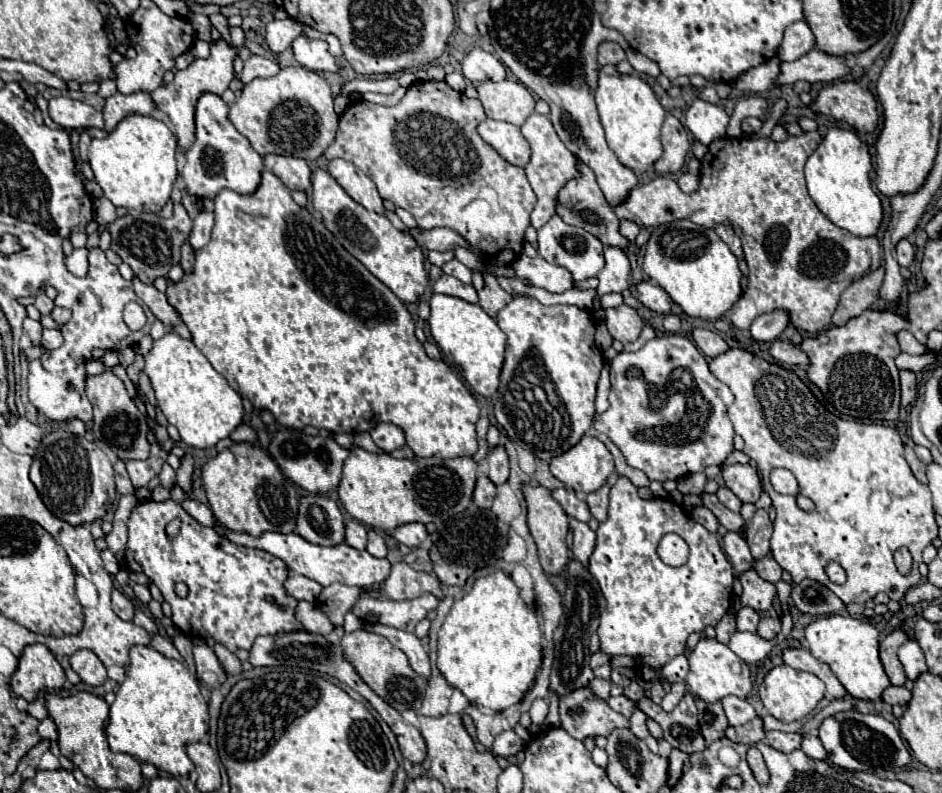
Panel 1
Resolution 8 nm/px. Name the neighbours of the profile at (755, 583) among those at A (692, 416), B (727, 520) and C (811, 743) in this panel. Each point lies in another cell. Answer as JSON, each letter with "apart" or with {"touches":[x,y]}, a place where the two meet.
{"A":"apart","B":"apart","C":"apart"}

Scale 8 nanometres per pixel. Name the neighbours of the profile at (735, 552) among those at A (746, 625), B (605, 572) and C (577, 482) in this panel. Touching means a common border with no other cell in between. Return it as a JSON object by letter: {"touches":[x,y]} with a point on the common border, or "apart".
{"A":"apart","B":{"touches":[727,557]},"C":"apart"}

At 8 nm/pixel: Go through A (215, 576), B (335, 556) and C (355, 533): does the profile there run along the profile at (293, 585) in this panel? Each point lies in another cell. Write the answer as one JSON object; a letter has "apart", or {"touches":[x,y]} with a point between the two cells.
{"A":{"touches":[286,588]},"B":{"touches":[308,577]},"C":"apart"}

